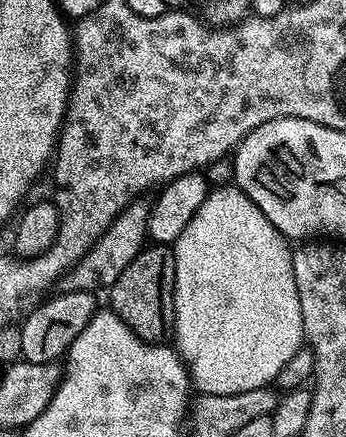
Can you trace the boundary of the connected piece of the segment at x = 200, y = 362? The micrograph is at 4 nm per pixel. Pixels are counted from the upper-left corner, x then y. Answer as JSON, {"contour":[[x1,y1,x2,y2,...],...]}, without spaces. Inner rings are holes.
{"contour":[[230,186,228,188,213,188,210,191,203,206,199,206,199,210,195,210,191,222,187,222,187,230,183,230,183,234,179,234,172,249,175,258,175,294,173,295,175,322,173,323,172,339,177,340,175,351,185,364,186,370,189,371,192,387,198,393,206,396,243,394,243,390,270,387,276,381,279,370,283,370,283,366,287,366,287,362,291,362,291,358,295,358,295,354,301,349,305,340,305,327,299,306,299,294,295,286,290,241,286,240,282,232,275,230,275,226,271,226,267,214,263,214,263,210,259,210,259,206,255,206,255,202,251,202,251,198,246,192,242,192,236,186]]}

